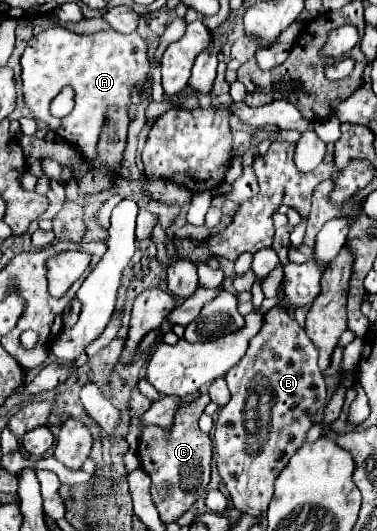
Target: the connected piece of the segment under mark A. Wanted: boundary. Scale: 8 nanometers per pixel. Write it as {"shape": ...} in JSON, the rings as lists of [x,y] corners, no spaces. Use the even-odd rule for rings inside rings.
{"shape":[[[48,28],[32,36],[20,64],[24,104],[30,110],[30,116],[36,122],[48,124],[58,138],[72,148],[78,148],[86,162],[92,162],[98,156],[96,146],[106,124],[108,108],[130,106],[132,92],[144,92],[152,70],[146,40],[138,32],[120,34],[112,28],[96,34],[74,34],[66,28]],[[64,86],[74,88],[76,106],[66,118],[54,118],[48,106]]]}

